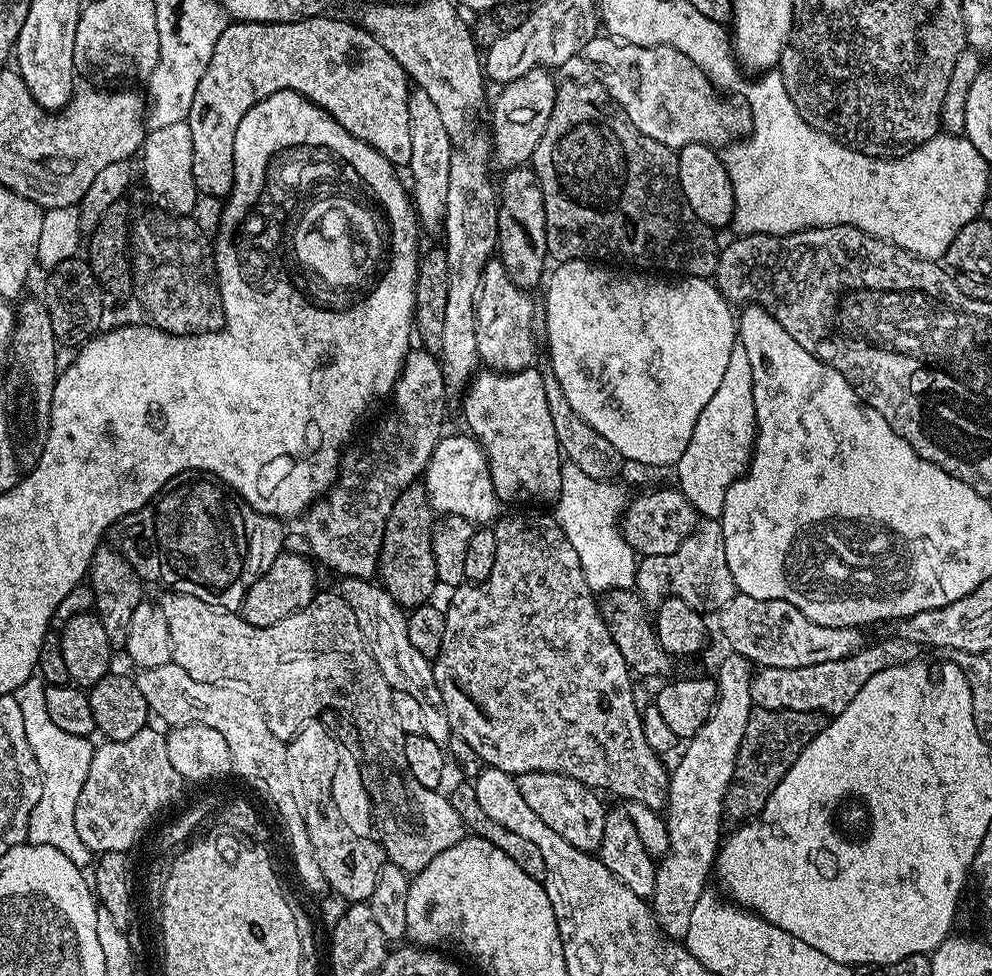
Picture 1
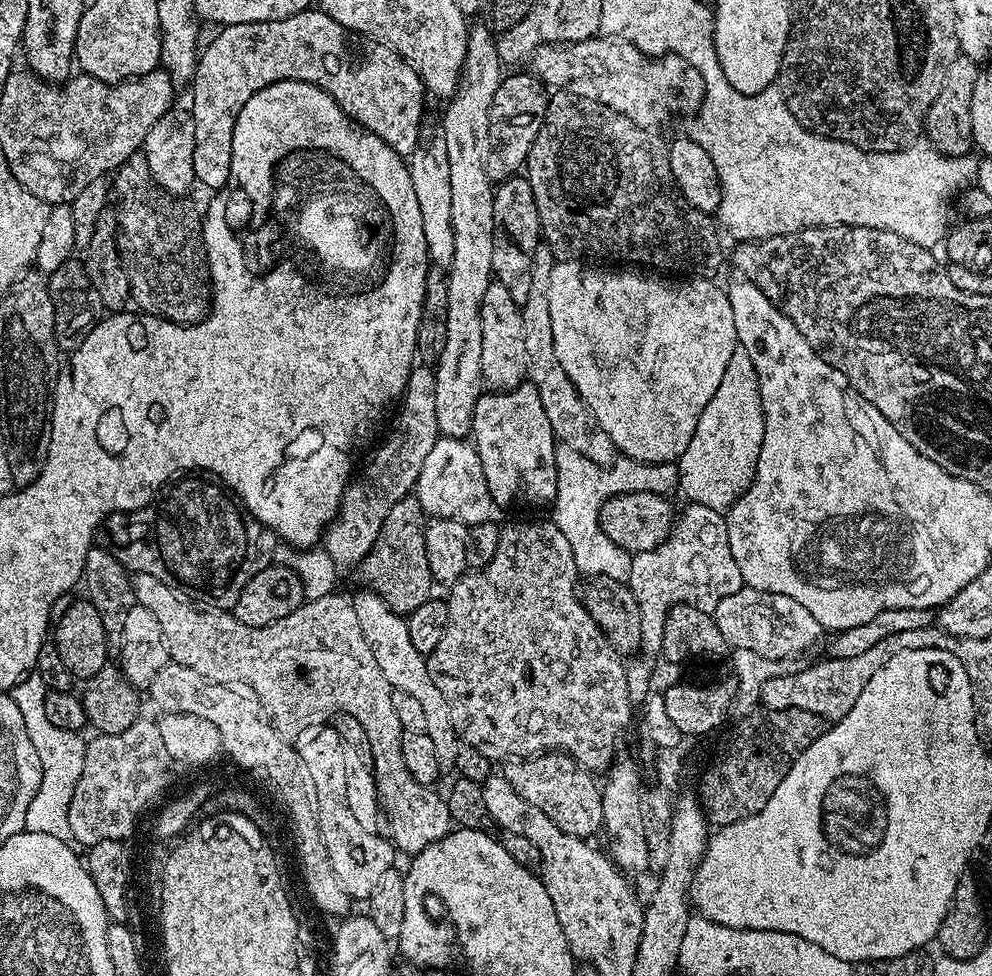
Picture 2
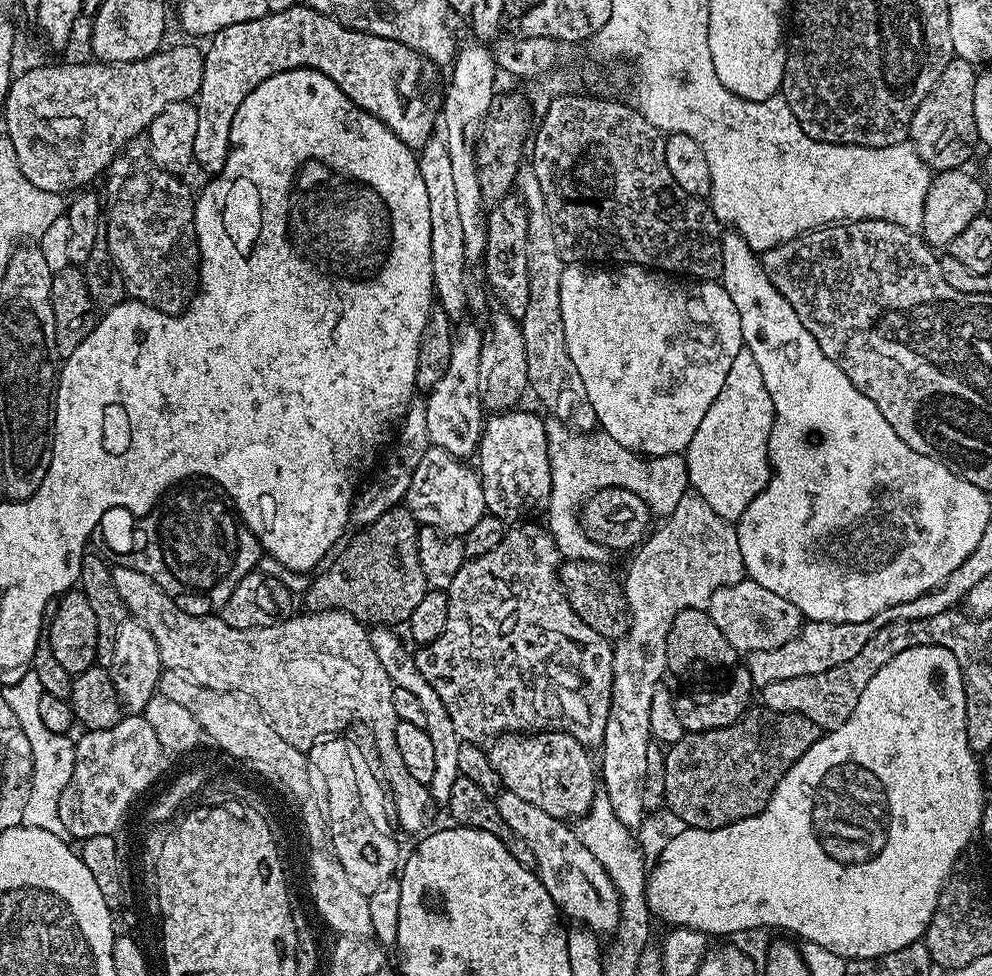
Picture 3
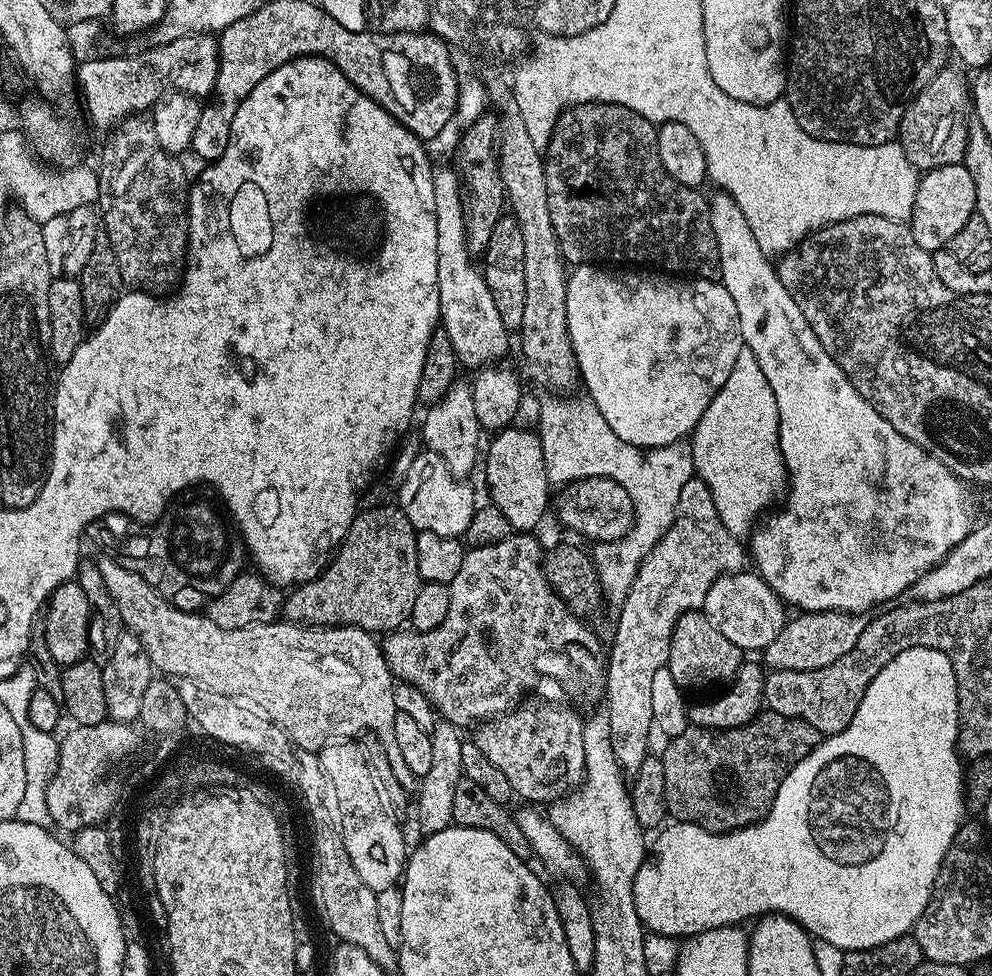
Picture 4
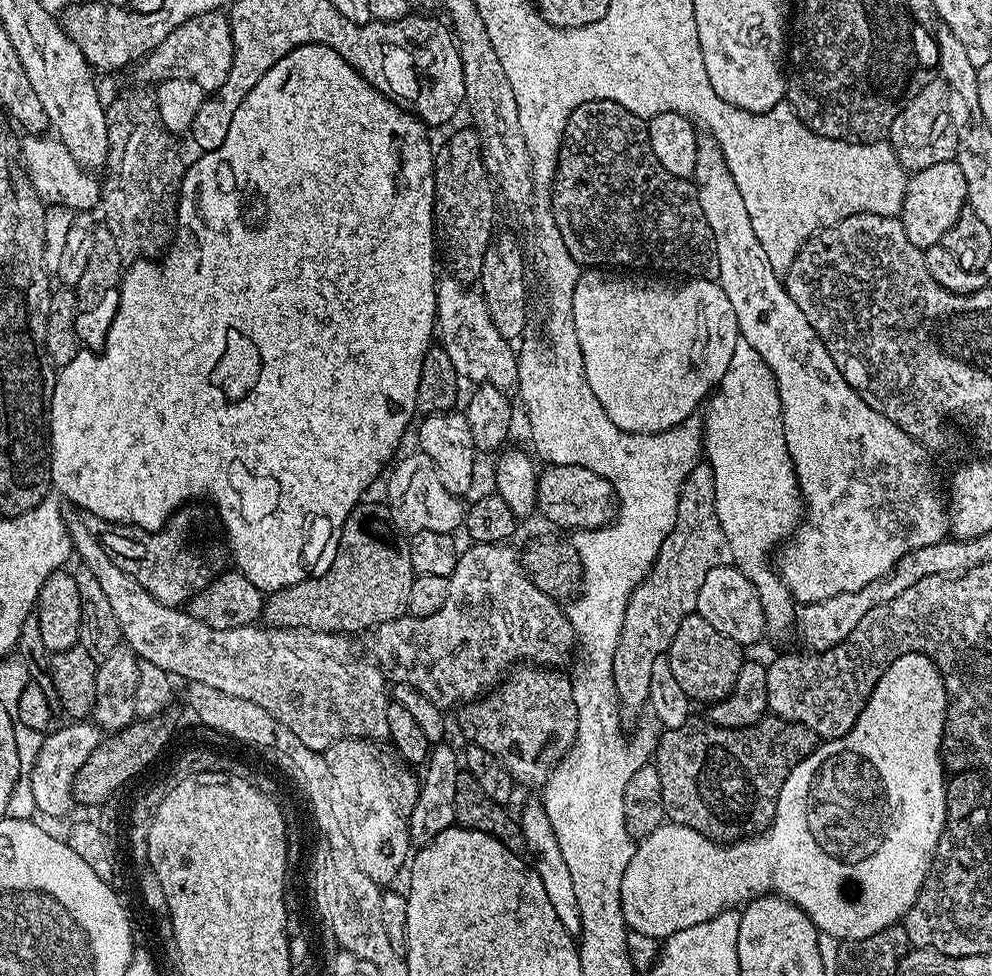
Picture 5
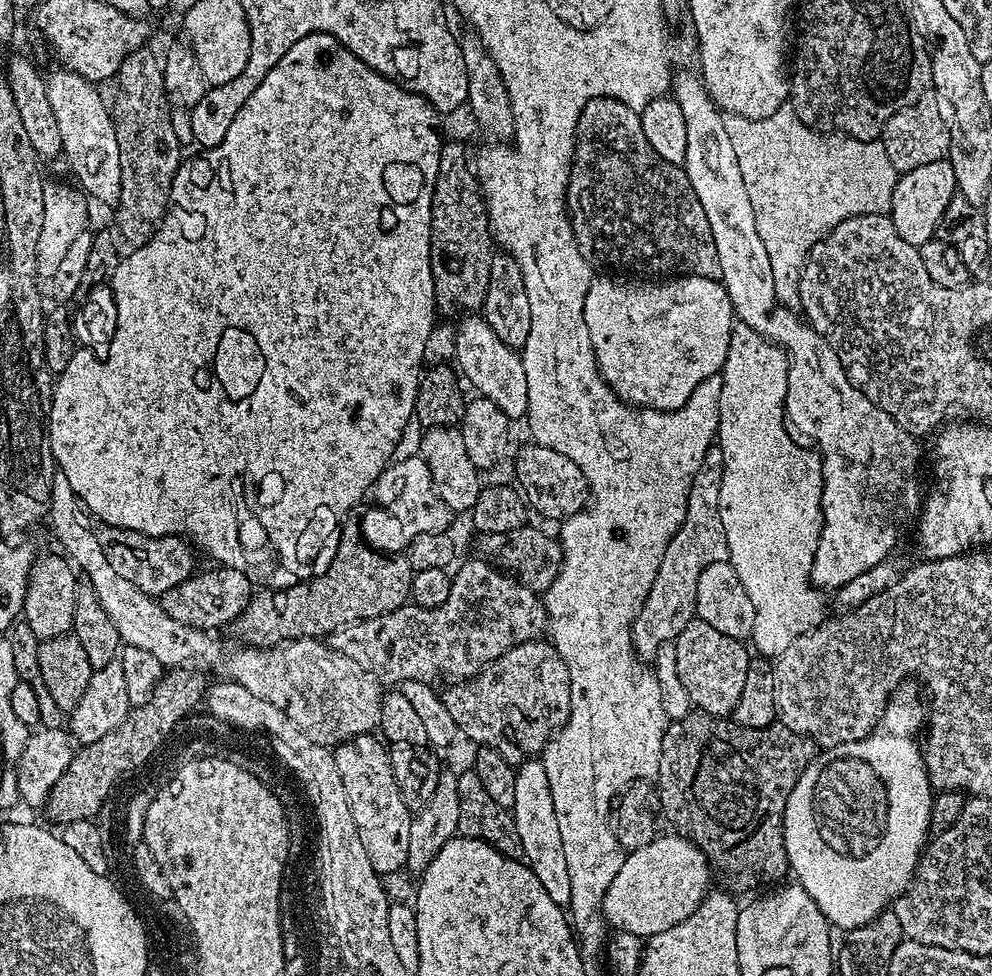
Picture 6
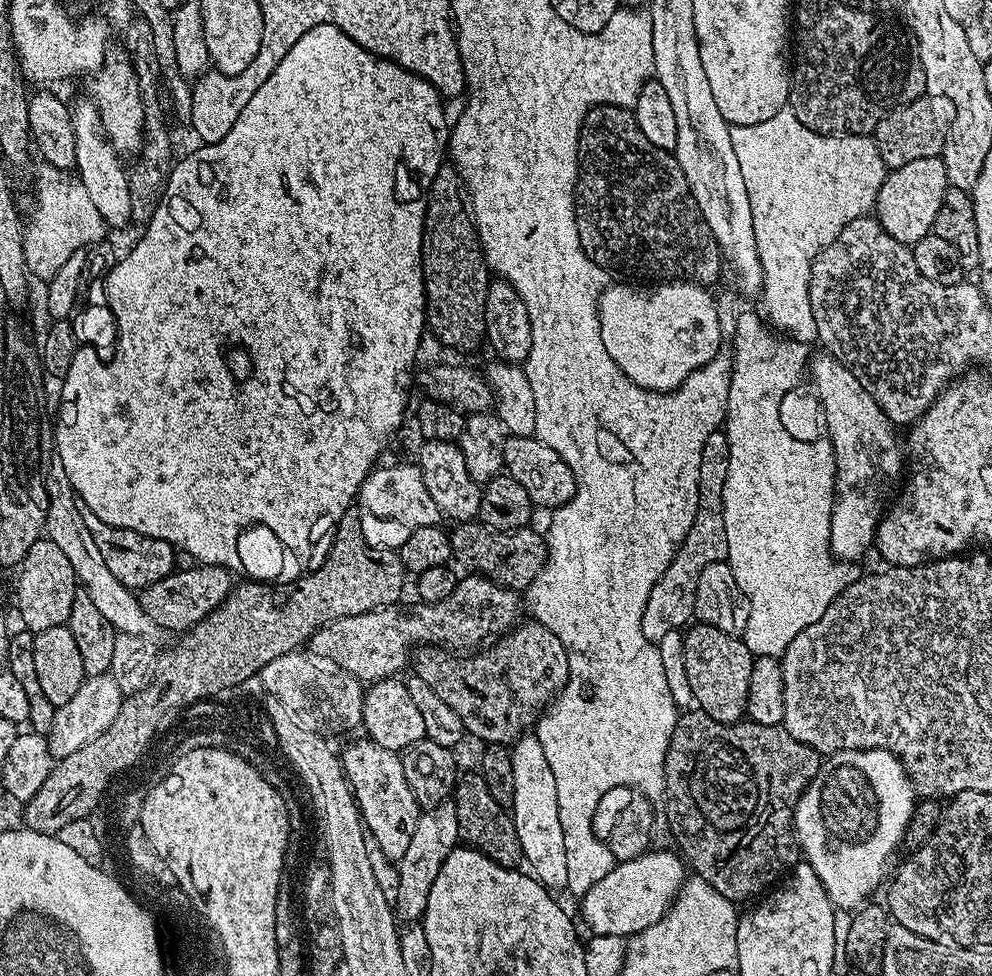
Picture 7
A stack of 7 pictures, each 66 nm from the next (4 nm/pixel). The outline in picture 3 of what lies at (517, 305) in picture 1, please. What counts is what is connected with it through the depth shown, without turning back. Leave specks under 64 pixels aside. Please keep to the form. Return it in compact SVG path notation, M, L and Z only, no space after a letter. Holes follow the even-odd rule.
M496 310L489 322L486 324L486 335L483 337L480 346L480 357L478 358L478 398L480 405L489 413L507 412L509 409L515 409L524 392L529 391L528 371L526 370L526 342L522 342L522 330L520 321L510 318L510 314L503 310Z

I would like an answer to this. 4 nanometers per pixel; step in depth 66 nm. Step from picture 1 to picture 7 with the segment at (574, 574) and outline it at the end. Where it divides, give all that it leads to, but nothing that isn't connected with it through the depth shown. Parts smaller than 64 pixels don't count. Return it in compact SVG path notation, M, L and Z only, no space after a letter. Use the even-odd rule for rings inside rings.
M468 574L465 577L457 583L450 598L437 604L416 602L409 612L403 612L400 606L375 608L366 614L332 620L312 633L311 651L338 662L361 682L375 682L400 674L408 664L412 644L447 646L449 649L476 648L483 640L491 641L511 632L521 619L521 597L519 600L513 589L501 588L484 576Z

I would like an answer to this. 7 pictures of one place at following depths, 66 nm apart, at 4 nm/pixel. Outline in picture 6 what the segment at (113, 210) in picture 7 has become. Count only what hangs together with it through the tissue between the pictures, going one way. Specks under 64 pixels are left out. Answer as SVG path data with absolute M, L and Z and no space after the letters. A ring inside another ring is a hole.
M63 66L57 69L57 72L47 73L46 79L50 106L54 109L58 130L62 133L63 155L68 156L68 164L76 175L75 183L93 201L101 200L109 206L115 205L122 190L122 158L109 105L104 105L96 89L99 87L93 81L82 78L76 72L69 72Z

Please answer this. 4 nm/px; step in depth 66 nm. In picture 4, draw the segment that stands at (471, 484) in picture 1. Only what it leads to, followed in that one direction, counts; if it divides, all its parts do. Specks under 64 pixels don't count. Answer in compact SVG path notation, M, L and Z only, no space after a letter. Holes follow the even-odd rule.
M428 449L415 456L410 469L402 477L399 507L409 511L409 520L417 531L432 532L439 537L458 538L467 533L478 507L473 490L464 480L455 480L445 462Z

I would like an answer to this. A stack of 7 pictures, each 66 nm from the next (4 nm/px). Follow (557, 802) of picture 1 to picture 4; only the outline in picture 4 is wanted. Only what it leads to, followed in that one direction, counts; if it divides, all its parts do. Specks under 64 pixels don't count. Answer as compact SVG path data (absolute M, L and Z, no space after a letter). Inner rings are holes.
M552 704L519 708L509 711L503 718L481 723L475 729L474 743L502 774L506 774L513 793L524 799L521 801L548 806L575 792L584 780L585 721L582 716L580 720L574 709L555 708Z

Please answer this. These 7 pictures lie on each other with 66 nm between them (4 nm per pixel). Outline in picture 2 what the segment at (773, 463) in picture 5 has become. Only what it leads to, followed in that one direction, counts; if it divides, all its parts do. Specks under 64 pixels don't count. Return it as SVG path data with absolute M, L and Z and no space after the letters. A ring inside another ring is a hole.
M742 350L736 351L726 366L726 374L718 390L714 390L714 398L706 402L706 410L702 410L702 418L698 418L698 426L694 430L694 438L690 438L690 446L678 461L680 470L679 491L684 491L684 500L693 504L710 506L714 510L727 513L736 499L754 482L758 454L762 450L762 434L764 433L764 411L758 386L758 374L754 370L754 362Z

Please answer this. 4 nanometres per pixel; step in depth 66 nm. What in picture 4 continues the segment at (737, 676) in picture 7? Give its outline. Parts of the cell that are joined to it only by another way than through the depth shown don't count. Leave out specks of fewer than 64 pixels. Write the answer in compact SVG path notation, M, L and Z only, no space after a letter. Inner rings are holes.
M703 611L687 612L678 618L674 634L670 638L670 654L666 667L674 674L674 682L685 690L708 688L711 684L727 685L738 674L741 664L746 659L745 653L725 637L710 622Z

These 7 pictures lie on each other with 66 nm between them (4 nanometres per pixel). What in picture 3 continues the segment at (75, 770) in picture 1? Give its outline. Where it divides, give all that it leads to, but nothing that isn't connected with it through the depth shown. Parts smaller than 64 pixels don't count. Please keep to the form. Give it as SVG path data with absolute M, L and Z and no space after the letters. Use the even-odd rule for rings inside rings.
M25 670L22 678L2 689L2 698L10 710L14 710L14 718L22 726L22 734L26 734L26 742L30 742L32 755L32 781L30 782L30 798L26 798L26 810L22 810L22 825L34 826L38 830L46 830L58 838L68 840L66 827L58 816L58 800L74 774L75 746L69 737L62 732L46 730L42 718L38 714L38 702L42 699L42 682L38 682L38 674Z

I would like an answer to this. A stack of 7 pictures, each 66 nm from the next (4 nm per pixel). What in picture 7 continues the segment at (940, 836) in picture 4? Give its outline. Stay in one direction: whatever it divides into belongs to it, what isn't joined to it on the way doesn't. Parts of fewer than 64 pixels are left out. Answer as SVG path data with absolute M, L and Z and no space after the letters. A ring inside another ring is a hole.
M867 748L864 752L846 750L833 752L823 761L820 773L808 783L796 803L792 827L803 859L817 872L826 894L837 909L859 909L869 899L867 896L880 883L885 883L889 875L888 863L891 862L896 847L905 843L905 832L917 803L917 789L904 771L902 762L892 752L881 748ZM649 850L636 860L622 860L600 882L594 882L579 901L580 912L597 936L614 934L625 938L652 926L668 912L686 879L686 864L675 851Z

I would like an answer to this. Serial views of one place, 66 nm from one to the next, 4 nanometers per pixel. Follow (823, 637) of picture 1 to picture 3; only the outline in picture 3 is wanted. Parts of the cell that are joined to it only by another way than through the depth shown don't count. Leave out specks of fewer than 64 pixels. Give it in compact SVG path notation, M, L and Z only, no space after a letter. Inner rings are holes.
M747 578L734 586L714 590L706 611L718 630L740 654L774 650L790 642L790 638L794 638L802 627L802 617L794 602L786 602L786 598L773 594L771 590L766 590L766 586L758 586L758 582Z

